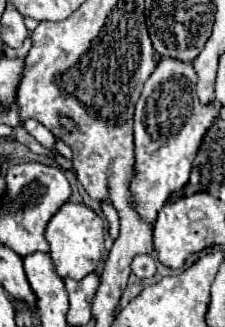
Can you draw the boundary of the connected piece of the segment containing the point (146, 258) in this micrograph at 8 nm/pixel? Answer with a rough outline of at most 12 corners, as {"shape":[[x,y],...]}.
{"shape":[[136,255],[130,267],[138,279],[150,279],[156,263],[150,255]]}

